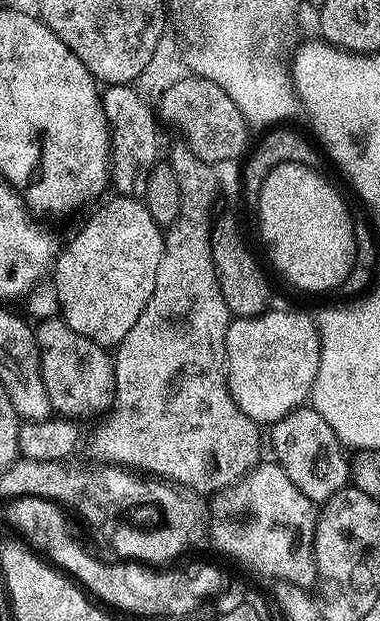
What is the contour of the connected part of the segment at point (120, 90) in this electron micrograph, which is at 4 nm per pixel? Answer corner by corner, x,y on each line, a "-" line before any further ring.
131,85
109,86
102,95
102,107
110,126
111,185
123,197
143,197
148,176
158,162
157,117
151,105

